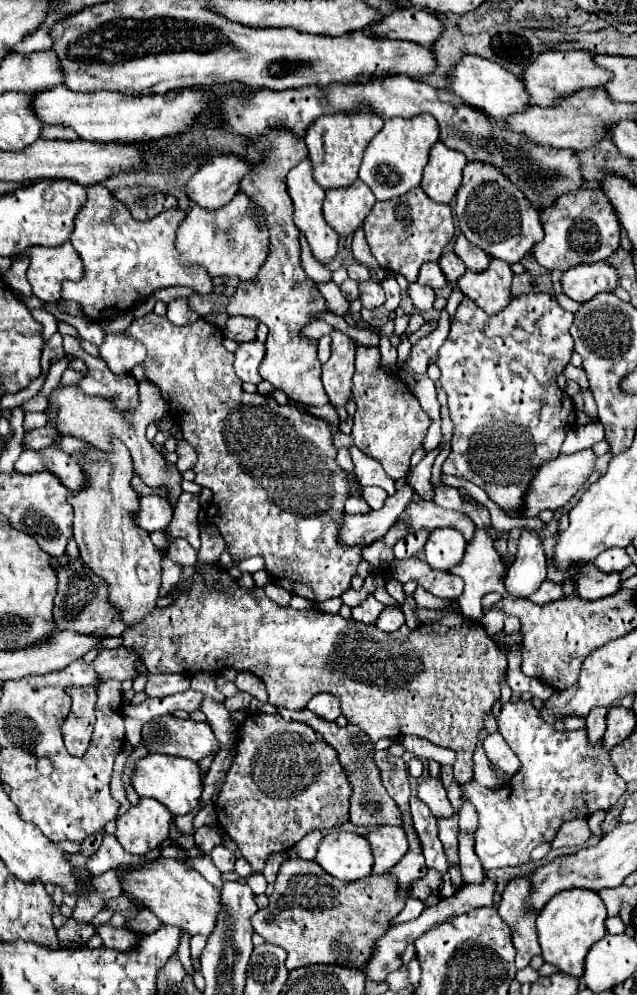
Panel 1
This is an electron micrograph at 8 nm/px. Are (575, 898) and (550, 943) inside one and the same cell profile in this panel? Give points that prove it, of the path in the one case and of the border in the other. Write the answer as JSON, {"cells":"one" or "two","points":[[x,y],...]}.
{"cells":"one","points":[[565,923]]}

